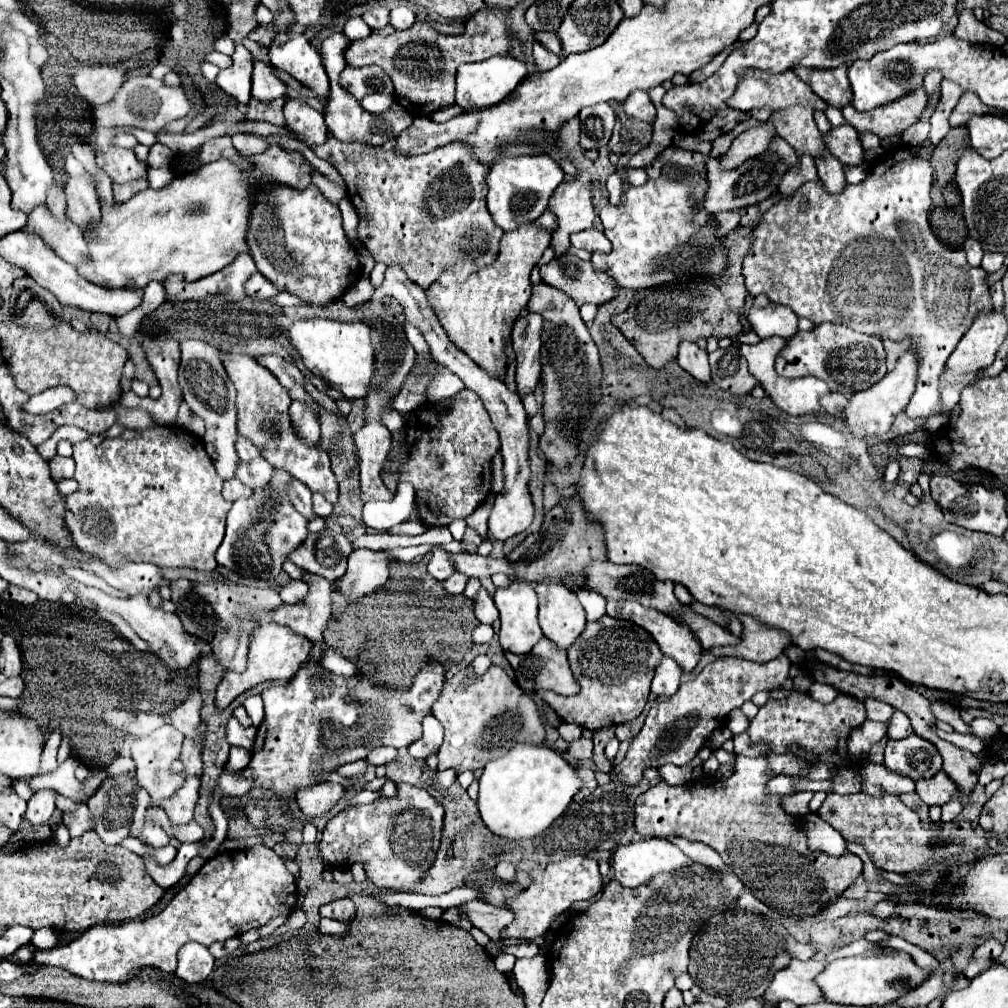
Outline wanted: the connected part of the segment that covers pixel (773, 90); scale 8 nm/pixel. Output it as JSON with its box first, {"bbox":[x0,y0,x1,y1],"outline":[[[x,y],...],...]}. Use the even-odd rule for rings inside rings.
{"bbox":[728,70,826,112],"outline":[[[750,70],[738,84],[734,96],[728,100],[728,104],[732,108],[738,108],[742,112],[748,112],[748,110],[760,110],[760,108],[768,108],[768,110],[786,110],[794,104],[800,104],[800,106],[810,106],[812,110],[820,110],[824,112],[826,110],[826,102],[822,98],[818,98],[810,86],[806,86],[794,72],[786,72],[786,74],[776,74],[776,76],[770,76],[766,72],[758,72],[758,70]]]}

